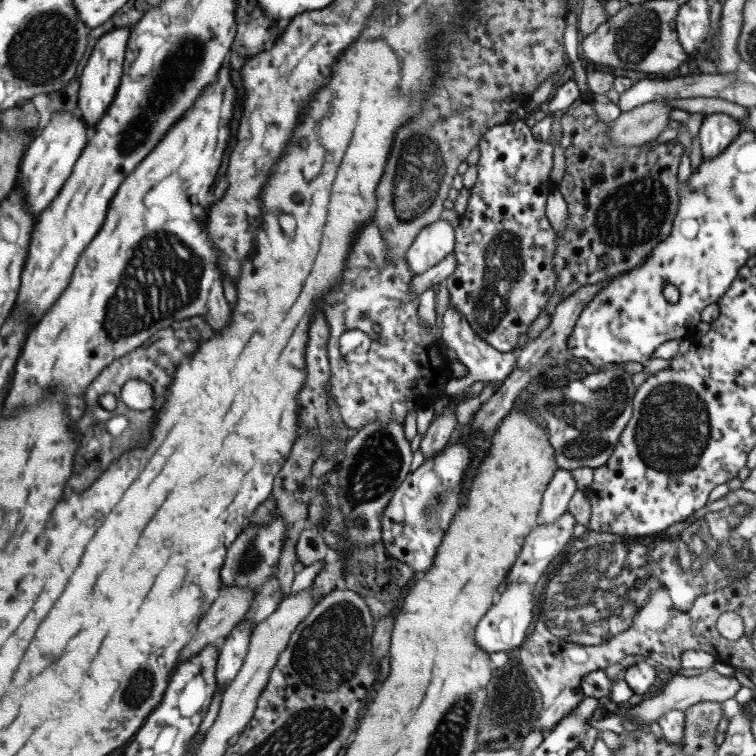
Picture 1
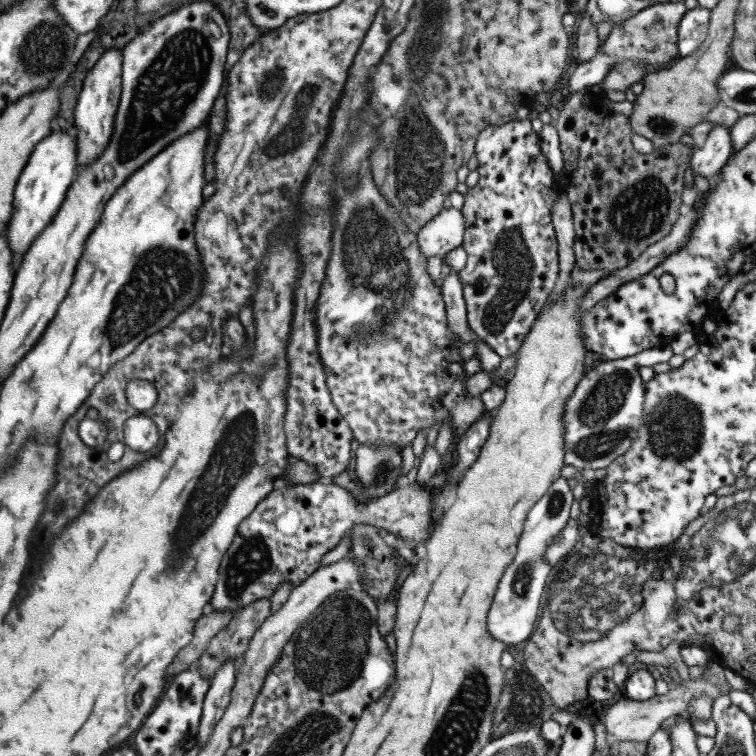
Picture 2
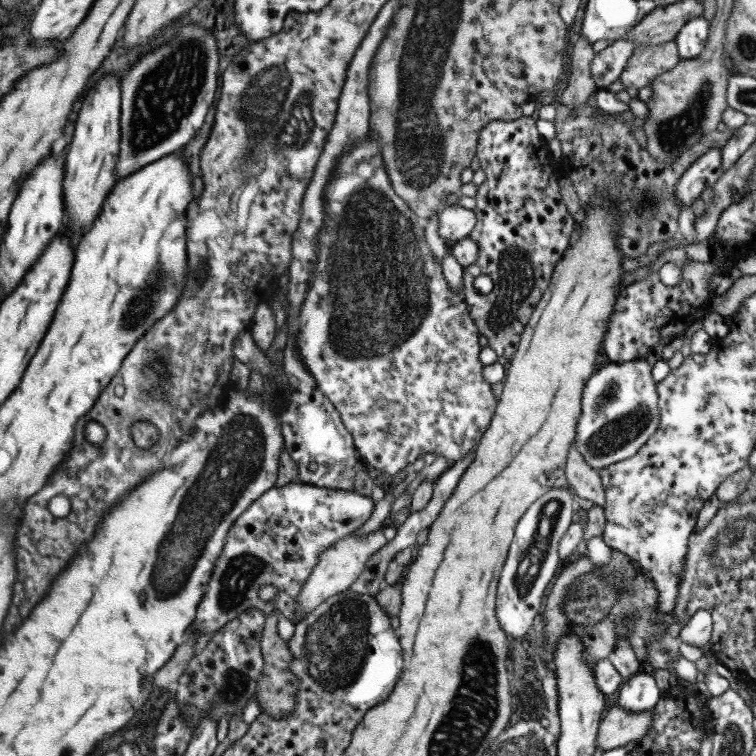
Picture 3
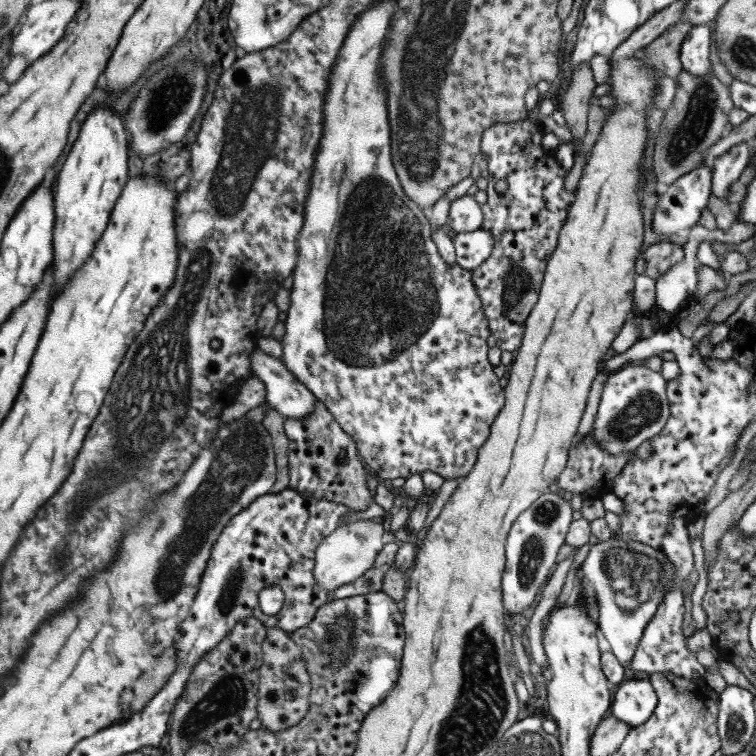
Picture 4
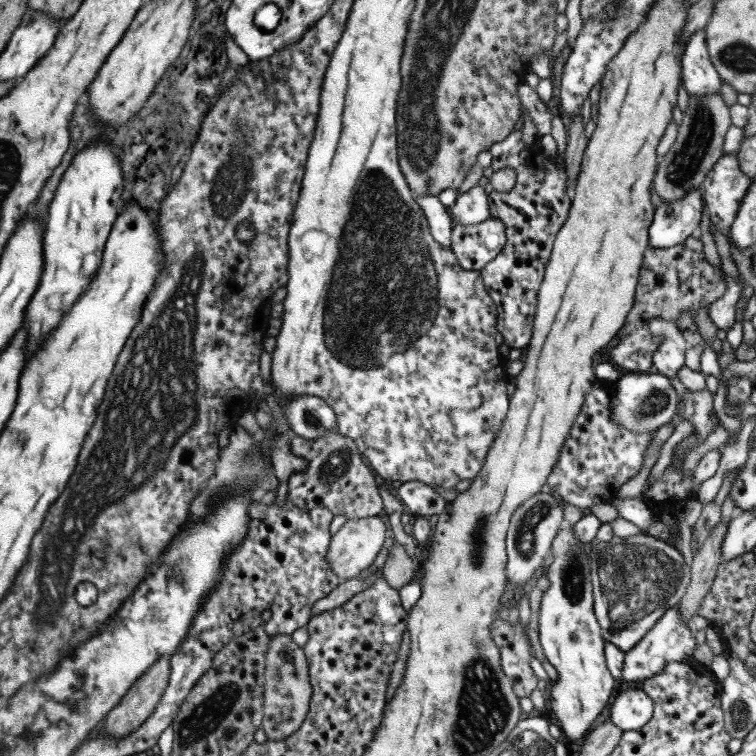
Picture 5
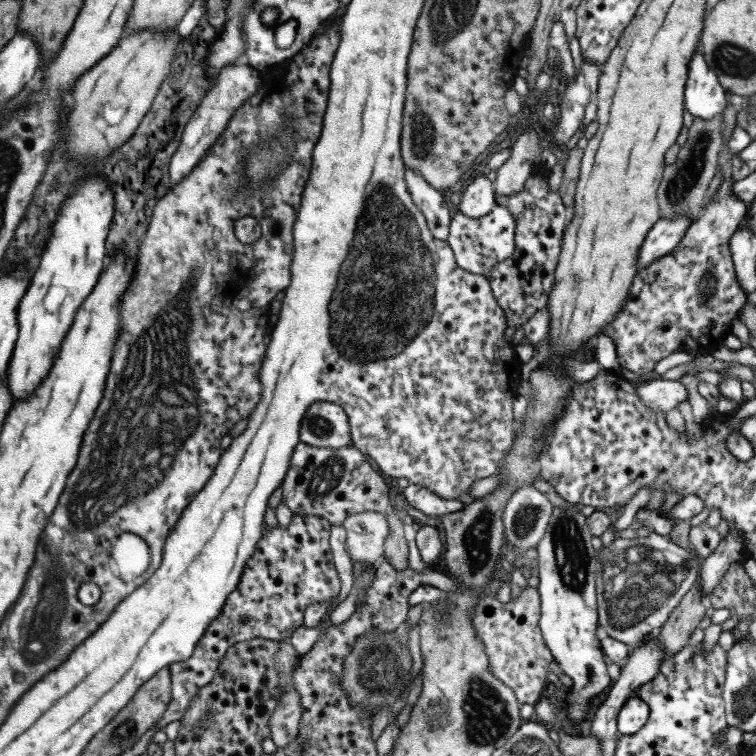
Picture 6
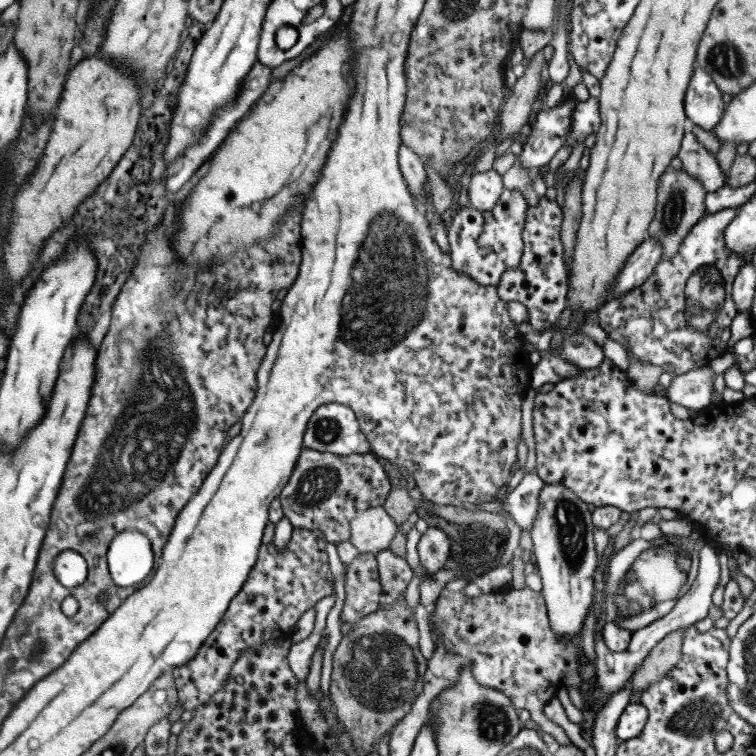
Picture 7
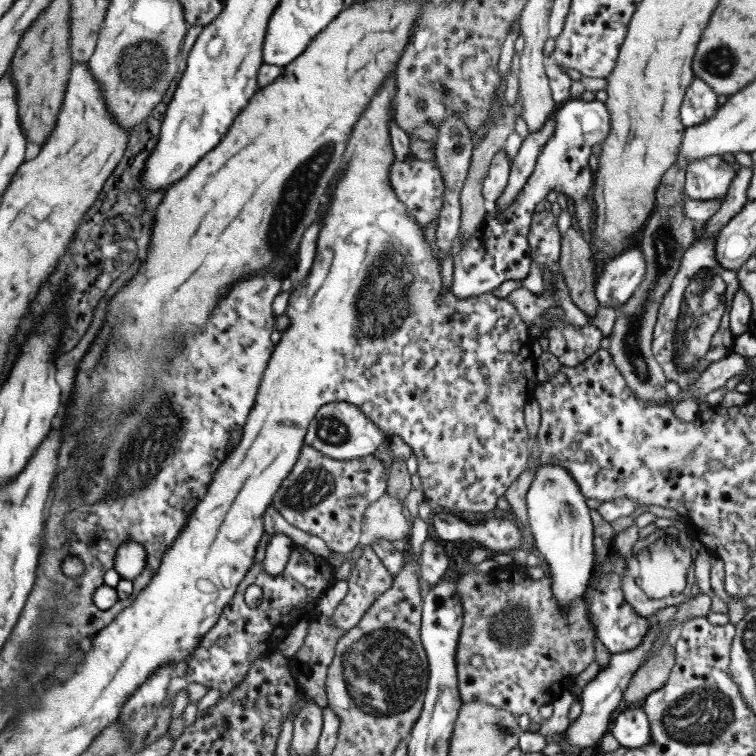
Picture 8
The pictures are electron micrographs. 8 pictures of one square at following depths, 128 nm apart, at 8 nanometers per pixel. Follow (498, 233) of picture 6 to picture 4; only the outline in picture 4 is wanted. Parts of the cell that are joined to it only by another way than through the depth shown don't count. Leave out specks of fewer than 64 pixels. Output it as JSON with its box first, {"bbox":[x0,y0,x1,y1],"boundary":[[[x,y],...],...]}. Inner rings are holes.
{"bbox":[452,228,493,270],"boundary":[[[478,228],[473,232],[452,234],[455,263],[464,270],[475,270],[489,257],[493,248],[493,238],[486,230]]]}

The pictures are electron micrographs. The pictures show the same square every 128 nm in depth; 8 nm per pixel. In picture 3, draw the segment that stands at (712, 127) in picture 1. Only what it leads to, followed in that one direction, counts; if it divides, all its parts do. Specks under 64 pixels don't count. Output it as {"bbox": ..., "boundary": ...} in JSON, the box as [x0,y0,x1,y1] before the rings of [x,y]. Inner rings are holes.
{"bbox":[674,148,721,211],"boundary":[[[708,148],[698,156],[675,183],[674,193],[680,204],[680,211],[689,208],[694,198],[700,196],[704,188],[711,187],[721,176],[720,148]]]}

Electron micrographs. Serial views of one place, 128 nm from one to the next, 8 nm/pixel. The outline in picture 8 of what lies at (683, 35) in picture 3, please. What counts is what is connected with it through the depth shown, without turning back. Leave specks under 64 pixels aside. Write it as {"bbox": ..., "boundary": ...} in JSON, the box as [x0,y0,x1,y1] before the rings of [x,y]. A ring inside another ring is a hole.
{"bbox":[679,78,718,128],"boundary":[[[694,78],[685,89],[679,116],[684,128],[705,122],[718,109],[716,94],[703,82]]]}

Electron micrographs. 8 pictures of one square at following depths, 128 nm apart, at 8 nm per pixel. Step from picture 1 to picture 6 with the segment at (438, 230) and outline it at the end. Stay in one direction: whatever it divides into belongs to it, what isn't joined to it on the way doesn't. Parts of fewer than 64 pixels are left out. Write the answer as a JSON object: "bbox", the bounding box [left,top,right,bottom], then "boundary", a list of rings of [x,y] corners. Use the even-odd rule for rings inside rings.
{"bbox":[453,175,496,218],"boundary":[[[477,175],[467,185],[462,185],[461,198],[457,207],[453,210],[459,211],[465,216],[479,218],[485,216],[496,205],[495,192],[487,177]]]}

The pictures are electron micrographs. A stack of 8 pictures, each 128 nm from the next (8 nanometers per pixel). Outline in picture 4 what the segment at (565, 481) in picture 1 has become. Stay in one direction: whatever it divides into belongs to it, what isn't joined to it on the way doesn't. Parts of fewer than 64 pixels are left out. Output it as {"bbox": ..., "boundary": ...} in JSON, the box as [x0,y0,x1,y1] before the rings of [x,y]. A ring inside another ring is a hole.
{"bbox":[500,492,571,612],"boundary":[[[544,492],[529,510],[524,510],[510,525],[505,538],[504,569],[500,578],[504,612],[527,610],[539,596],[539,584],[544,584],[555,567],[555,556],[564,543],[571,520],[571,507],[567,495]]]}

